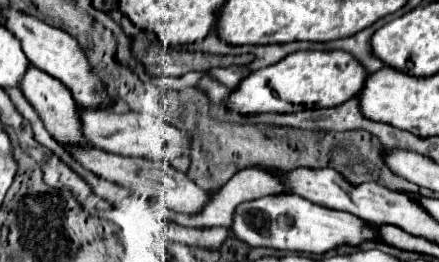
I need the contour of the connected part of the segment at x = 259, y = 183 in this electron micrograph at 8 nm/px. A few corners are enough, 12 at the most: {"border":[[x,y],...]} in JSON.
{"border":[[246,168],[198,216],[168,212],[182,226],[226,226],[240,202],[284,194],[266,170]]}

